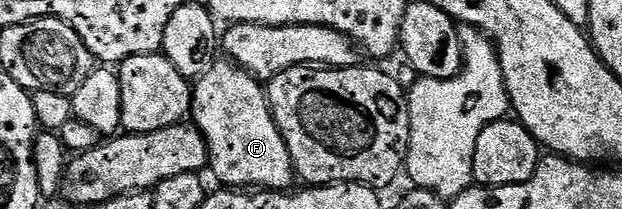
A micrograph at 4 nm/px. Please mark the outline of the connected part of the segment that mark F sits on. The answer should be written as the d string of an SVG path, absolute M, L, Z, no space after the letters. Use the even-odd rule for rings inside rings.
M218 60L212 68L208 68L208 72L199 76L192 86L189 117L204 136L210 153L209 169L211 171L214 169L214 174L222 181L219 183L223 187L289 191L295 185L294 165L284 144L284 136L278 131L274 113L270 111L267 91L263 83L241 66L236 66L229 60Z

